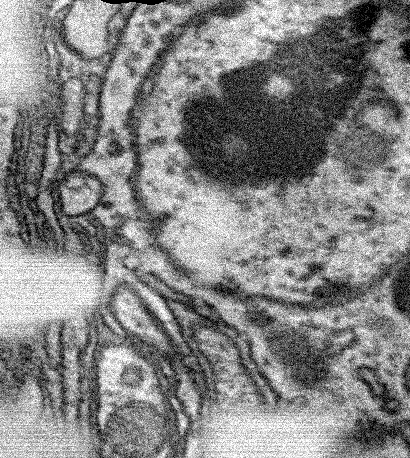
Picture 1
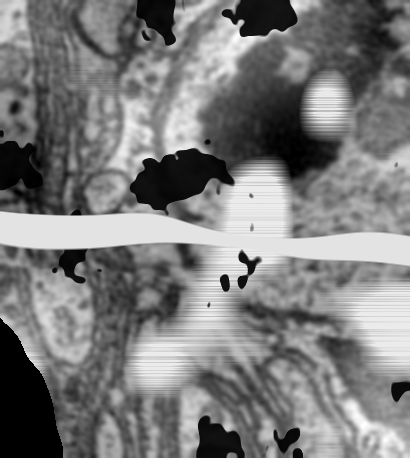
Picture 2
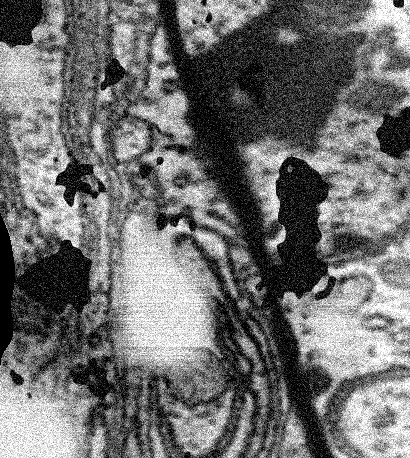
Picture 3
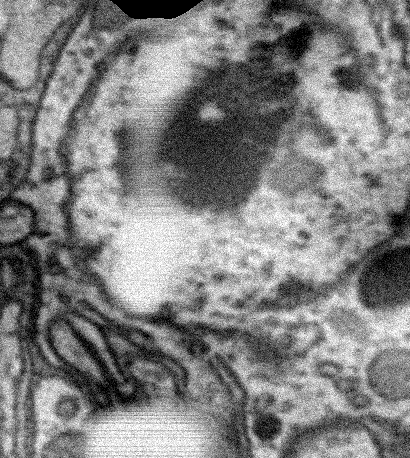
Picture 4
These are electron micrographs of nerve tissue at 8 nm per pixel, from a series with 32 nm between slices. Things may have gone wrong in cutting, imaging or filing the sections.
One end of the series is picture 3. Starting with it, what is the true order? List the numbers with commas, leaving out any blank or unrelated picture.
3, 4, 1, 2

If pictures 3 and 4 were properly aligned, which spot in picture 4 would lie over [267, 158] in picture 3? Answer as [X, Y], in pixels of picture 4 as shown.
[207, 227]

